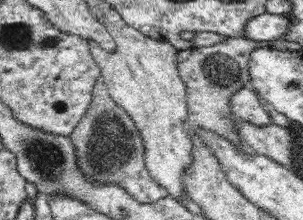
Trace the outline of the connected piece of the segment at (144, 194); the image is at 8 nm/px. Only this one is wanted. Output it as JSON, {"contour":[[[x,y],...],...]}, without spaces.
{"contour":[[[103,78],[96,81],[92,100],[69,136],[78,149],[78,163],[87,178],[97,182],[118,182],[141,204],[156,203],[169,197],[166,190],[150,179],[138,131],[126,111],[112,100]]]}

